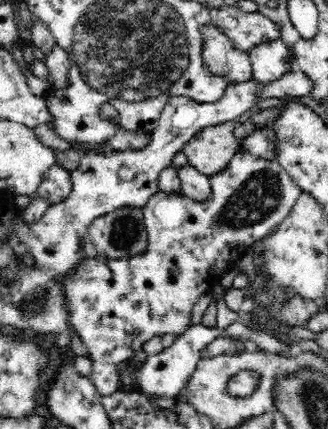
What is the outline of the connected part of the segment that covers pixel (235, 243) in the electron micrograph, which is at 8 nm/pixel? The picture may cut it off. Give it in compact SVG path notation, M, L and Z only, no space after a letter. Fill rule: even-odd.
M239 150L227 167L217 175L210 176L210 179L211 193L204 202L161 190L150 197L142 207L148 231L145 251L124 260L107 260L100 256L81 258L68 274L58 275L68 323L87 346L87 355L93 360L89 375L91 383L102 396L119 391L116 366L131 360L135 351L139 351L146 341L159 334L180 336L187 331L199 297L210 293L220 283L220 275L225 267L235 267L248 249L268 236L271 229L287 217L302 195L300 187L279 163L254 159L248 153L239 153Z

